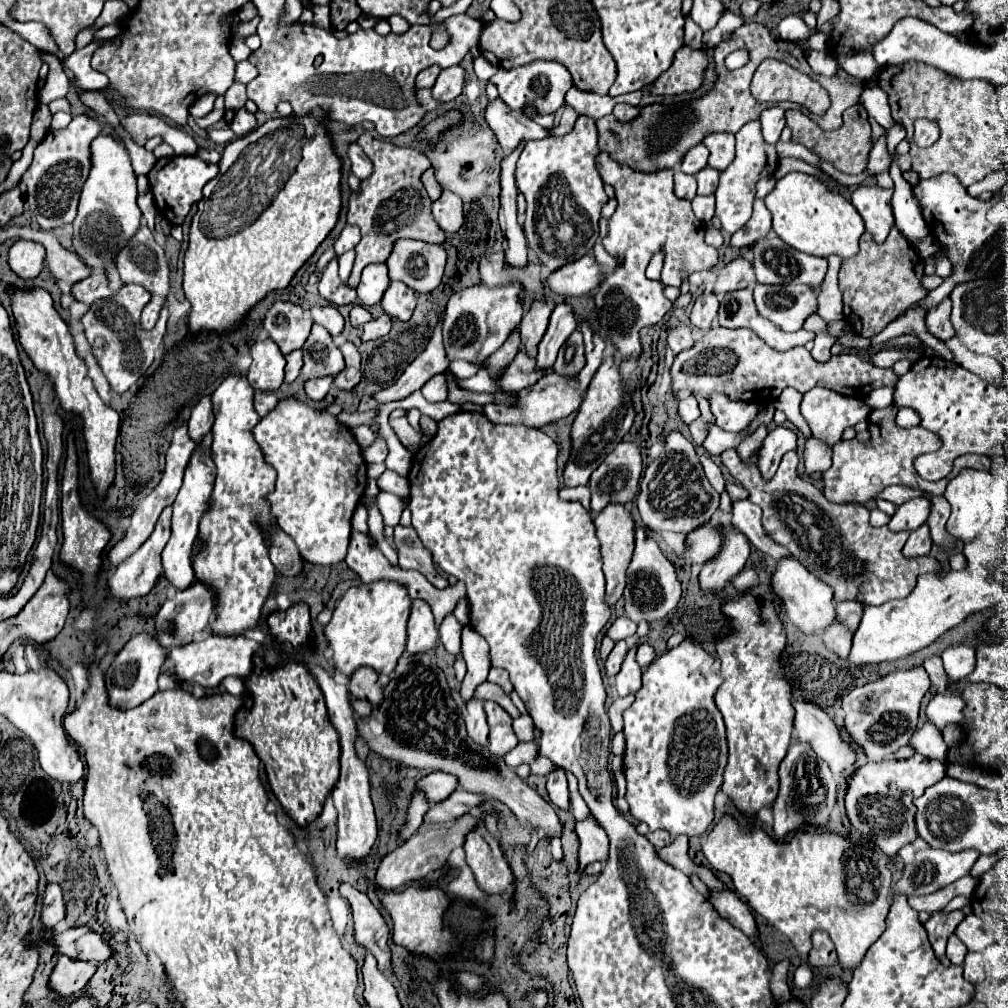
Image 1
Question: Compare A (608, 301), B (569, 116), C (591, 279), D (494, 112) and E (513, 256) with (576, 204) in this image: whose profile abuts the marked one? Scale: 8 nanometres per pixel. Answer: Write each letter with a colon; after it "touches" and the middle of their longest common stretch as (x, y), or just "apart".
A: touches (597, 169)
B: touches (566, 132)
C: touches (567, 263)
D: touches (538, 139)
E: touches (516, 166)

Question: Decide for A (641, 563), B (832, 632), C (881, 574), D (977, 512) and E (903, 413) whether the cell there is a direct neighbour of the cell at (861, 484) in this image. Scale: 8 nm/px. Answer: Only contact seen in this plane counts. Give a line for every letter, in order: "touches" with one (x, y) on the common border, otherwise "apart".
A: apart
B: apart
C: touches (839, 503)
D: touches (960, 471)
E: touches (898, 424)

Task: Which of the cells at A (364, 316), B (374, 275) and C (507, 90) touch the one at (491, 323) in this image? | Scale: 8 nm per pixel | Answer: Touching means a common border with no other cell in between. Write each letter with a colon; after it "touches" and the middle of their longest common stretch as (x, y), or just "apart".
A: apart
B: apart
C: apart

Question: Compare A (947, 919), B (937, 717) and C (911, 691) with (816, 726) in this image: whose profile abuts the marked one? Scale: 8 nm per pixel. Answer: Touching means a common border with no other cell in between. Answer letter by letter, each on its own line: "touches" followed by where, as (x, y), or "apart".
A: apart
B: apart
C: touches (845, 734)

